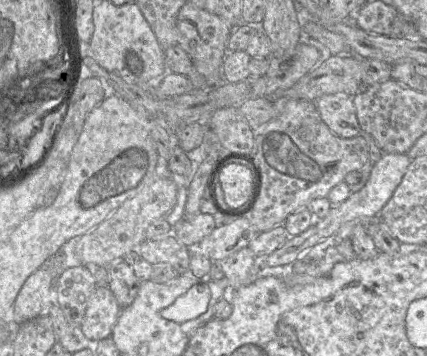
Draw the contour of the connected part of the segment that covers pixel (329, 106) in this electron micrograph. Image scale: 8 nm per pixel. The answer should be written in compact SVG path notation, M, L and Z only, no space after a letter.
M328 94L315 101L317 110L329 129L341 138L353 138L360 135L353 96Z

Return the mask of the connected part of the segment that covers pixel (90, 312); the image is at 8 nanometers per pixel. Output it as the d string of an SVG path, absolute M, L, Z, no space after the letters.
M97 286L89 299L80 328L90 340L111 337L122 308L108 287Z

